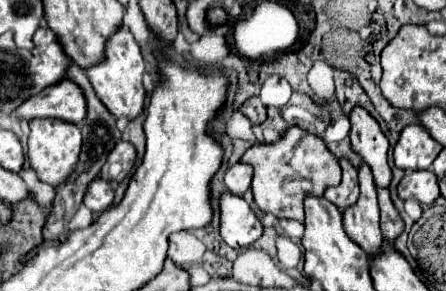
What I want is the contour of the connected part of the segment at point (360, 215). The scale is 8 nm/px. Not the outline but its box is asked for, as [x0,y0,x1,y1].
[344,163,382,255]

